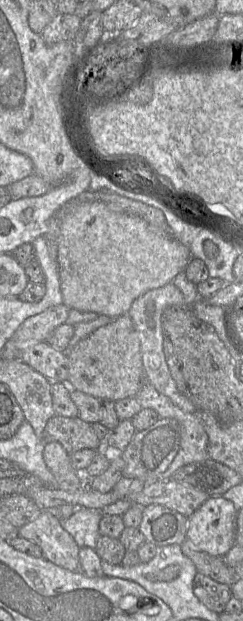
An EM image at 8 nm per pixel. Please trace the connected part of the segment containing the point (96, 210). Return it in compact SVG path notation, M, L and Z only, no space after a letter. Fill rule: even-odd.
M101 201L84 202L74 207L68 214L66 214L61 224L61 229L59 230L57 264L64 304L70 309L91 311L99 315L107 315L118 318L121 315L127 314L130 306L139 295L147 290L158 288L171 282L178 273L184 271L191 258L192 255L187 246L185 246L173 235L167 235L158 228L151 226L143 218L112 210L108 207L108 205Z

